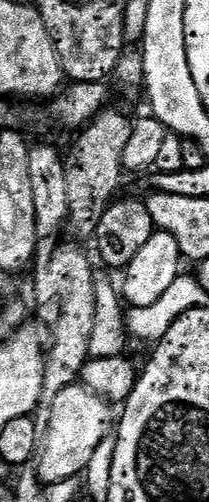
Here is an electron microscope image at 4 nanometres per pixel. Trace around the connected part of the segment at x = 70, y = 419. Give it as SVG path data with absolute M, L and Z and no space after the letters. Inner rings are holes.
M76 382L65 386L61 394L57 394L49 402L51 408L51 421L41 436L41 447L37 453L37 471L39 479L44 485L63 484L66 480L71 480L74 476L82 477L89 462L92 461L93 454L97 451L97 446L101 445L113 428L113 416L111 420L112 405L103 400L97 394L90 392L88 388L83 387L82 383Z

